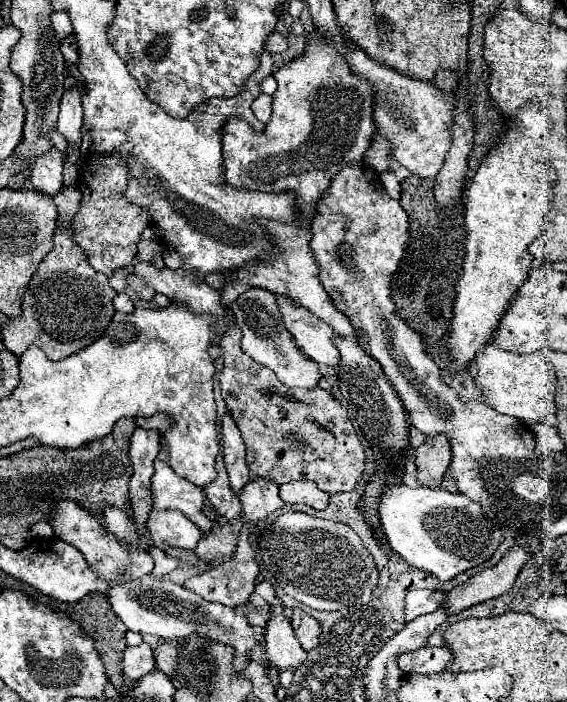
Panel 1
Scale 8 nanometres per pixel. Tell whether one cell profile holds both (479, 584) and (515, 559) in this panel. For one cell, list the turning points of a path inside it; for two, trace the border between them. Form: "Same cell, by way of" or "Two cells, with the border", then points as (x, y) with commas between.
Same cell, by way of (502, 582)

